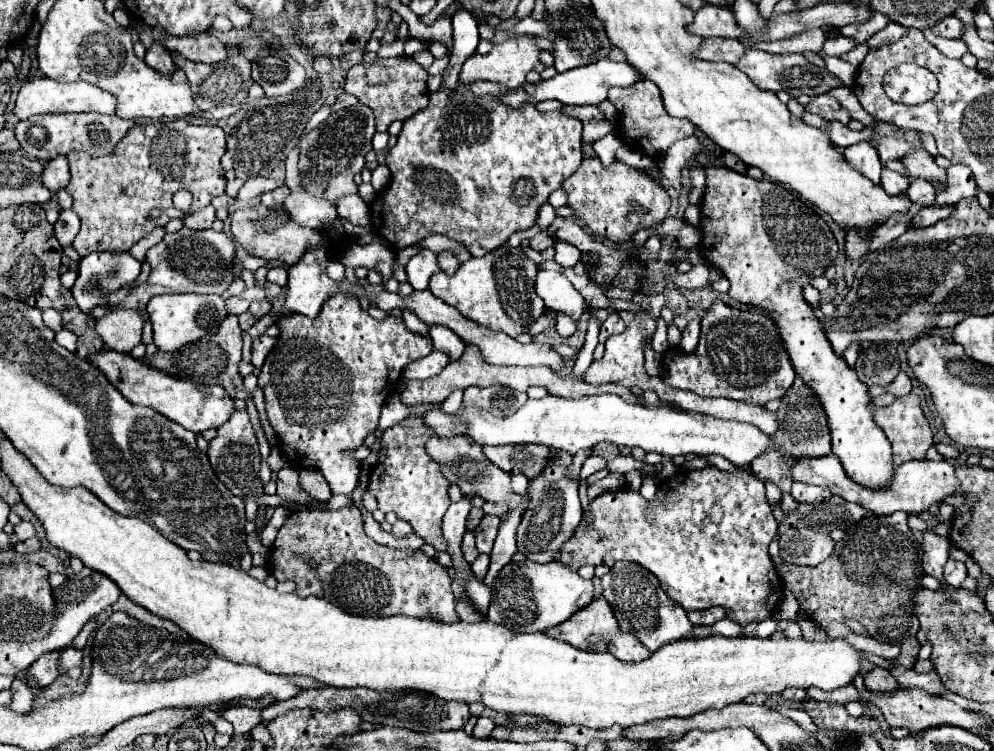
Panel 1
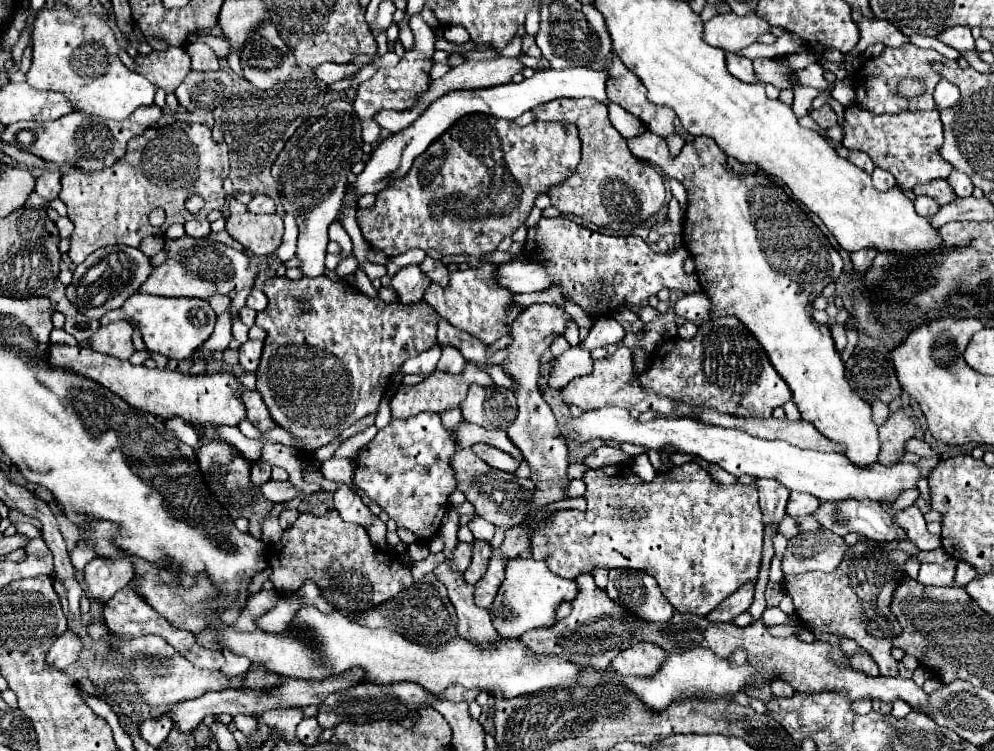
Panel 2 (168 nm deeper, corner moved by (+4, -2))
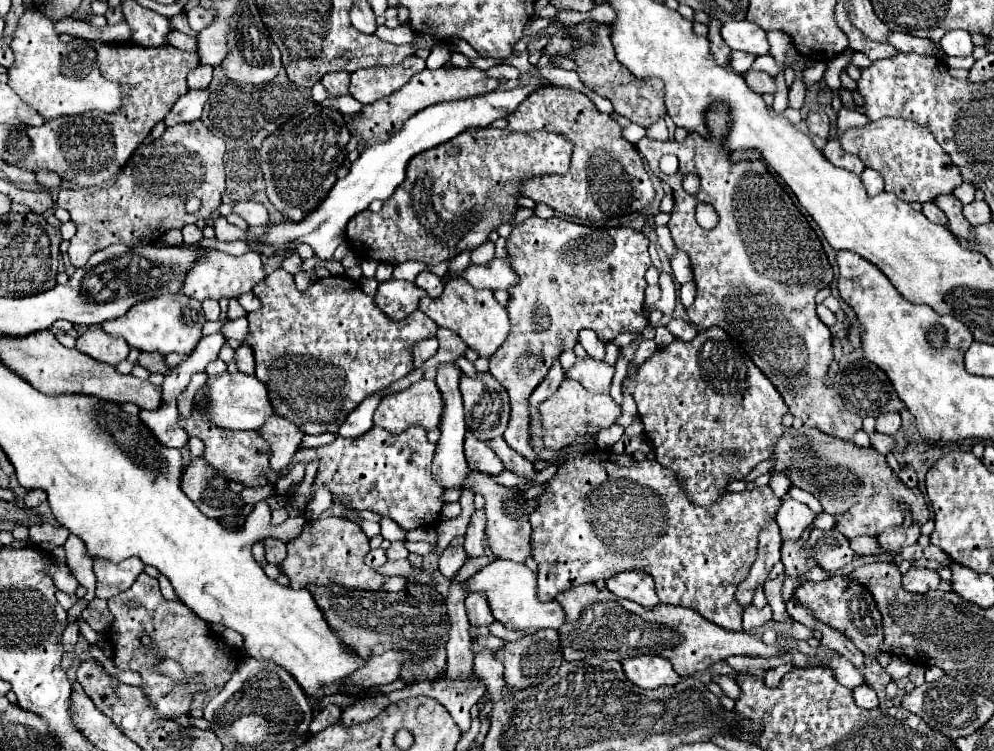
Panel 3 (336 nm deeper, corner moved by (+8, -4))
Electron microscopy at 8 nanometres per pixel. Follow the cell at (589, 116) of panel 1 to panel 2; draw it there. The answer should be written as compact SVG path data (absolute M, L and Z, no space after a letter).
M556 99L534 109L538 121L562 119L578 127L582 159L578 169L560 185L548 191L552 205L562 215L576 215L598 227L630 233L664 205L664 183L660 173L646 161L636 159L626 147L626 139L612 127L606 105L594 99Z

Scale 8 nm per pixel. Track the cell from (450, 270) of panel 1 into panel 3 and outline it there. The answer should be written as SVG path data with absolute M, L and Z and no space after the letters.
M422 271L422 273L416 277L414 283L416 283L420 289L424 289L426 295L432 297L432 299L438 299L438 297L442 295L442 289L444 289L444 281L442 281L438 275L430 273L430 271Z

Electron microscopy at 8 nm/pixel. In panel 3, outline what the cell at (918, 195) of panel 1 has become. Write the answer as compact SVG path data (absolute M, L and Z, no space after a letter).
M924 203L924 205L922 205L922 213L924 213L930 221L946 227L946 215L938 209L938 205L934 205L934 203Z

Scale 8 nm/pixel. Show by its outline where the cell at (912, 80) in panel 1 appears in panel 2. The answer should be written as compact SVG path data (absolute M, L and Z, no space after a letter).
M906 77L906 79L902 79L900 85L898 85L898 95L910 99L910 97L922 95L924 89L926 89L926 87L922 85L922 81L918 81L918 79L914 79L914 77Z

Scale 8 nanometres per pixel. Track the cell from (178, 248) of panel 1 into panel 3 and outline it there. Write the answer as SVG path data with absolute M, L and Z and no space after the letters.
M210 249L188 271L186 281L184 281L184 287L182 287L182 293L188 295L188 297L194 297L198 301L204 301L204 299L222 299L222 297L228 297L230 299L230 297L238 297L242 293L252 291L252 287L256 283L260 283L264 277L266 277L266 273L262 269L262 259L260 259L258 253L248 251L246 255L234 257L234 255L228 255L228 253Z

